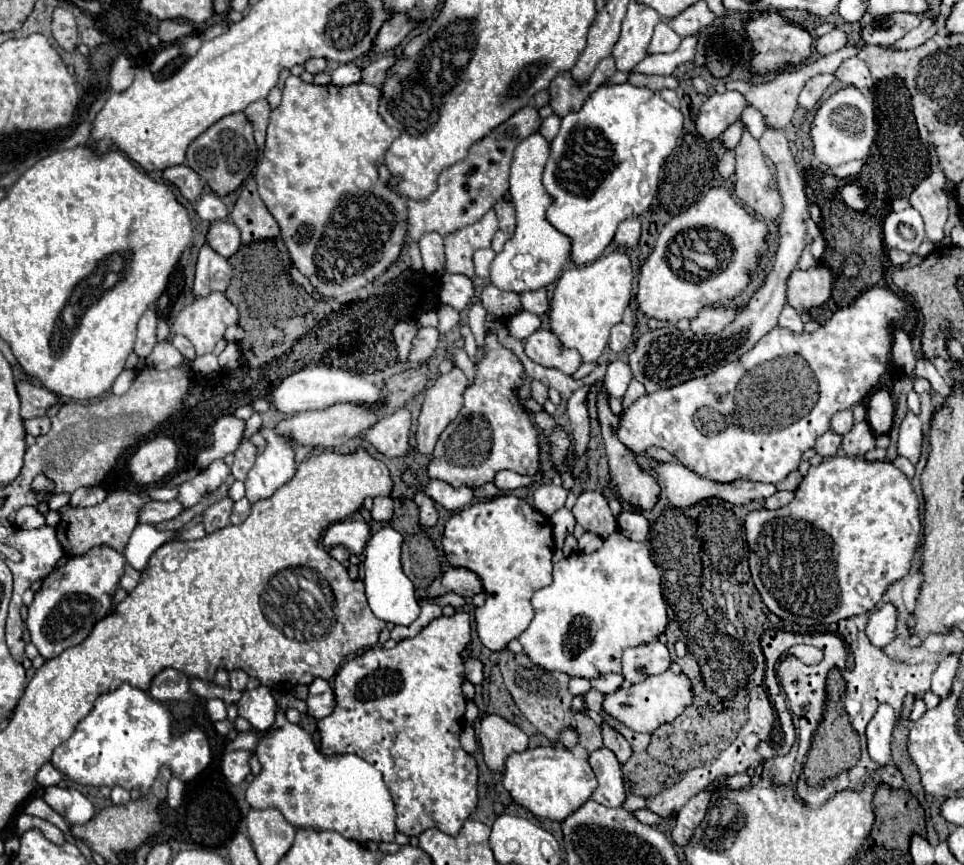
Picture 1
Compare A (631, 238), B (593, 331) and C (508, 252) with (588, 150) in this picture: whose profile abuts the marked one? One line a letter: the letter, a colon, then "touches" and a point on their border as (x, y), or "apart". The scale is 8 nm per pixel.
A: touches (620, 222)
B: touches (591, 261)
C: touches (552, 204)

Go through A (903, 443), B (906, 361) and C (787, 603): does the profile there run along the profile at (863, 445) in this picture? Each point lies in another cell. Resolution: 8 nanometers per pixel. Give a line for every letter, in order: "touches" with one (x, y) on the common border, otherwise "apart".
A: apart
B: apart
C: touches (852, 456)

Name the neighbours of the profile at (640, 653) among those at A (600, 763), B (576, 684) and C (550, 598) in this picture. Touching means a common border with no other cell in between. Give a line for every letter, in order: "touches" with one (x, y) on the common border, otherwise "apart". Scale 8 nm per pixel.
A: apart
B: apart
C: touches (629, 647)

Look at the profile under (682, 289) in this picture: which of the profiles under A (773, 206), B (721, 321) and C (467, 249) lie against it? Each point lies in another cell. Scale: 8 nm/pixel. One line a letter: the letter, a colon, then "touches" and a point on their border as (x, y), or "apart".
A: touches (745, 205)
B: touches (708, 305)
C: apart

